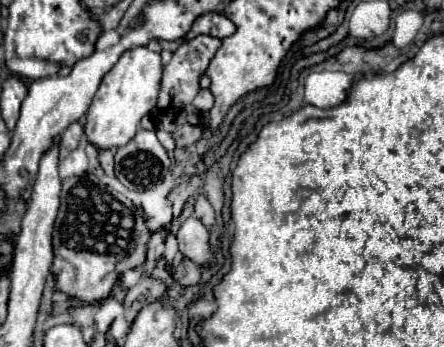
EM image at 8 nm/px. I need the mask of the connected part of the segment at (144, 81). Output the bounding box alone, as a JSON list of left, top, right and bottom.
[84,48,162,150]

